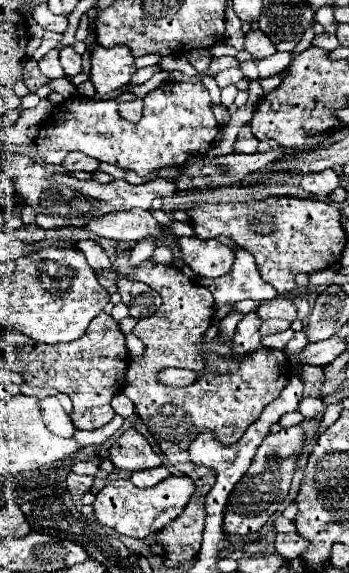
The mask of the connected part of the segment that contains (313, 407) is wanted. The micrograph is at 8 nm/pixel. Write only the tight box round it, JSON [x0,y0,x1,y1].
[298,396,324,418]

